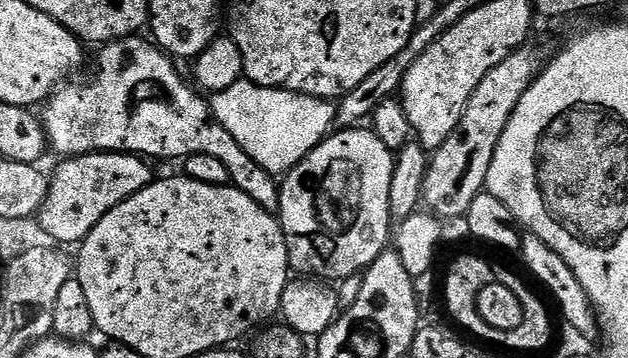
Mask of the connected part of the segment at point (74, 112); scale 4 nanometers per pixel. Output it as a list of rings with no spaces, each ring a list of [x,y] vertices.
[[[140,35],[124,36],[121,40],[104,45],[98,51],[101,53],[97,56],[97,73],[90,84],[69,82],[58,87],[49,97],[43,115],[48,147],[52,151],[54,148],[61,158],[82,156],[88,152],[131,152],[142,158],[162,156],[165,160],[180,161],[186,156],[211,154],[211,158],[219,158],[219,162],[227,166],[232,187],[259,202],[263,210],[276,213],[281,207],[278,177],[263,170],[263,166],[259,166],[259,162],[255,162],[255,158],[251,158],[251,154],[247,154],[247,150],[243,150],[243,146],[239,146],[239,142],[223,130],[221,123],[213,119],[210,101],[177,73],[177,64],[152,39],[141,39]]]

